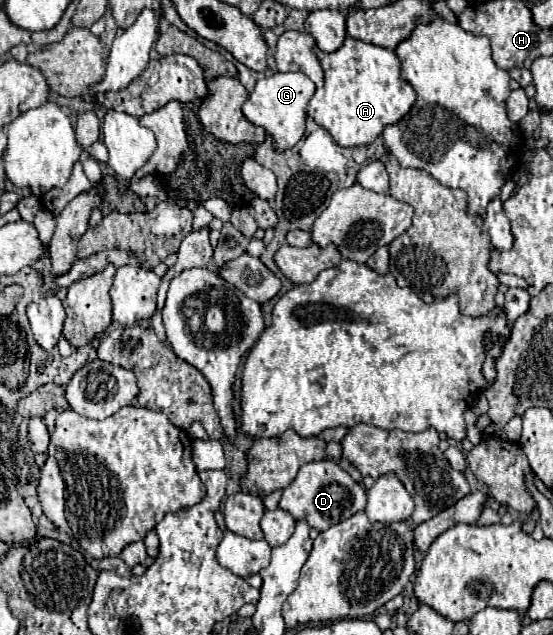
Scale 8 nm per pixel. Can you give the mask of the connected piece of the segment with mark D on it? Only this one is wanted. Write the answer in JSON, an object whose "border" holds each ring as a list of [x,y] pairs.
{"border":[[[321,460],[321,462],[309,462],[299,468],[299,474],[295,480],[283,490],[283,498],[279,502],[279,508],[287,510],[295,520],[305,520],[309,528],[315,530],[327,530],[329,526],[337,524],[341,516],[347,510],[347,518],[365,510],[367,492],[361,484],[357,484],[341,466],[337,466],[333,460]]]}

